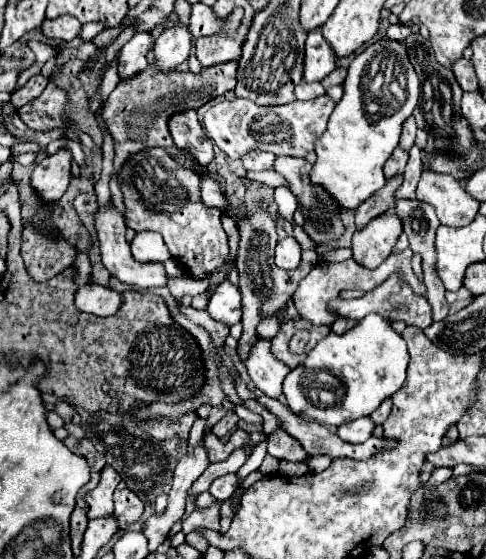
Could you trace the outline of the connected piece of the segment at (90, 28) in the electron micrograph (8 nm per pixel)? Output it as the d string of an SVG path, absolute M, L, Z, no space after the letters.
M86 23L86 25L80 29L78 37L84 39L84 41L90 41L90 39L92 39L94 35L98 35L100 31L104 31L104 25L102 25L102 23Z

